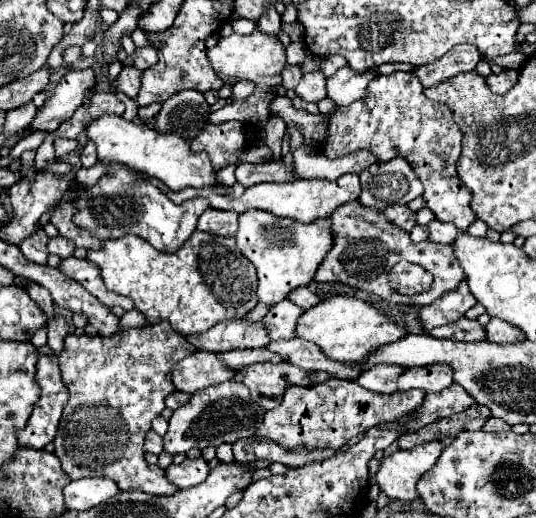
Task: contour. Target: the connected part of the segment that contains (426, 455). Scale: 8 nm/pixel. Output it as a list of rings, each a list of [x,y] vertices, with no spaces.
[[[441,442],[421,444],[411,450],[397,450],[385,456],[377,470],[377,486],[389,498],[395,500],[415,500],[417,480],[437,462],[441,454]]]

